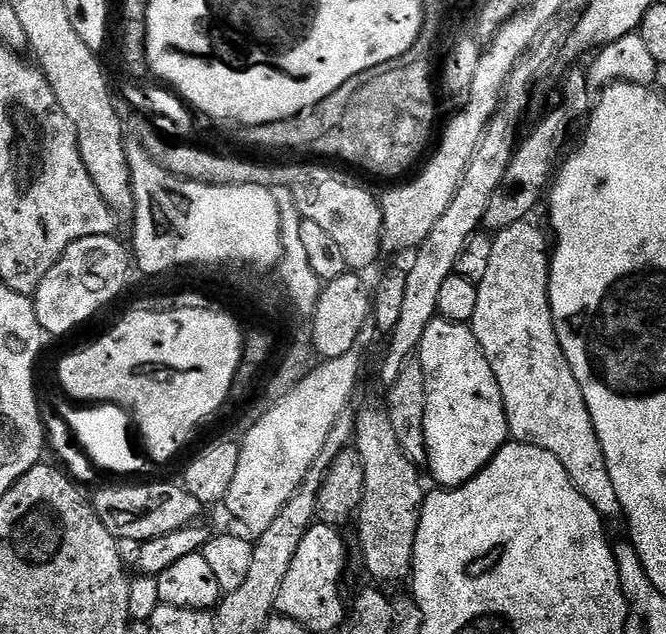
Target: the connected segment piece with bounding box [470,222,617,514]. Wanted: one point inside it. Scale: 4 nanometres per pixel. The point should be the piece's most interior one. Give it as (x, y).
(511, 323)

